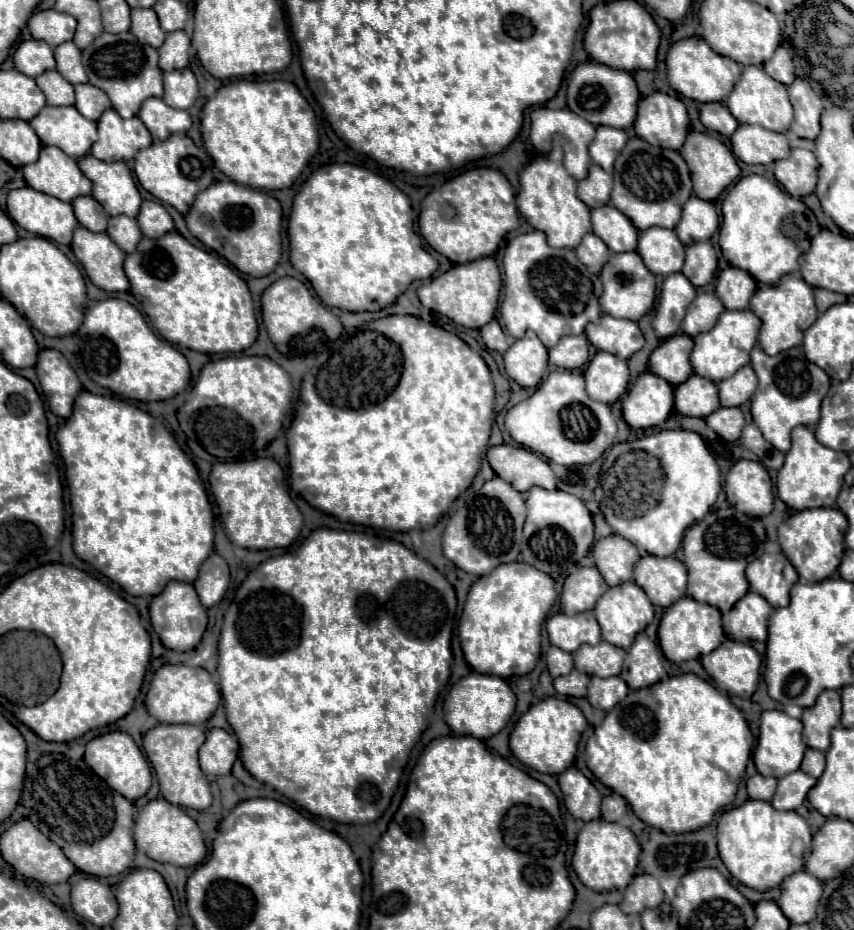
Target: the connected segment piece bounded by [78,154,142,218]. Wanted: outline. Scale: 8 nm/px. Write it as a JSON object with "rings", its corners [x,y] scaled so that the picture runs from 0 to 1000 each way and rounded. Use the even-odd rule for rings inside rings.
{"rings":[[[103,166],[91,172],[91,178],[96,187],[108,196],[110,215],[115,215],[119,224],[124,224],[126,232],[162,232],[166,213],[145,174],[124,176]]]}

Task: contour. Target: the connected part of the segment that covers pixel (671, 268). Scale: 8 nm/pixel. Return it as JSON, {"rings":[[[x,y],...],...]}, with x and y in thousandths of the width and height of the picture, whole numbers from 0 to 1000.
{"rings":[[[766,243],[756,249],[749,249],[745,271],[752,275],[756,288],[773,297],[796,292],[801,284],[801,265],[792,249],[782,245]]]}

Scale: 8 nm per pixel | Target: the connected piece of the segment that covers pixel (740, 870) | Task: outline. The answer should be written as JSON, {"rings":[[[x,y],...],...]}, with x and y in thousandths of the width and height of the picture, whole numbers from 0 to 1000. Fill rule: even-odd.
{"rings":[[[876,860],[869,867],[848,873],[845,880],[841,882],[841,897],[838,899],[841,899],[843,923],[850,929],[850,933],[855,935],[855,940],[864,948],[869,948],[871,953],[890,957],[890,959],[913,953],[913,948],[920,942],[939,935],[941,933],[941,918],[948,912],[948,903],[951,903],[951,895],[939,877],[934,877],[932,873],[911,873],[909,869],[904,869],[902,862],[892,862],[892,860]]]}

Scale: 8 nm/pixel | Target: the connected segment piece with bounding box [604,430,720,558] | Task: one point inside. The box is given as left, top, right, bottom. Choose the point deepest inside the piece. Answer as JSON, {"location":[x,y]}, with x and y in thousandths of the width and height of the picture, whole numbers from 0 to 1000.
{"location":[810,520]}

